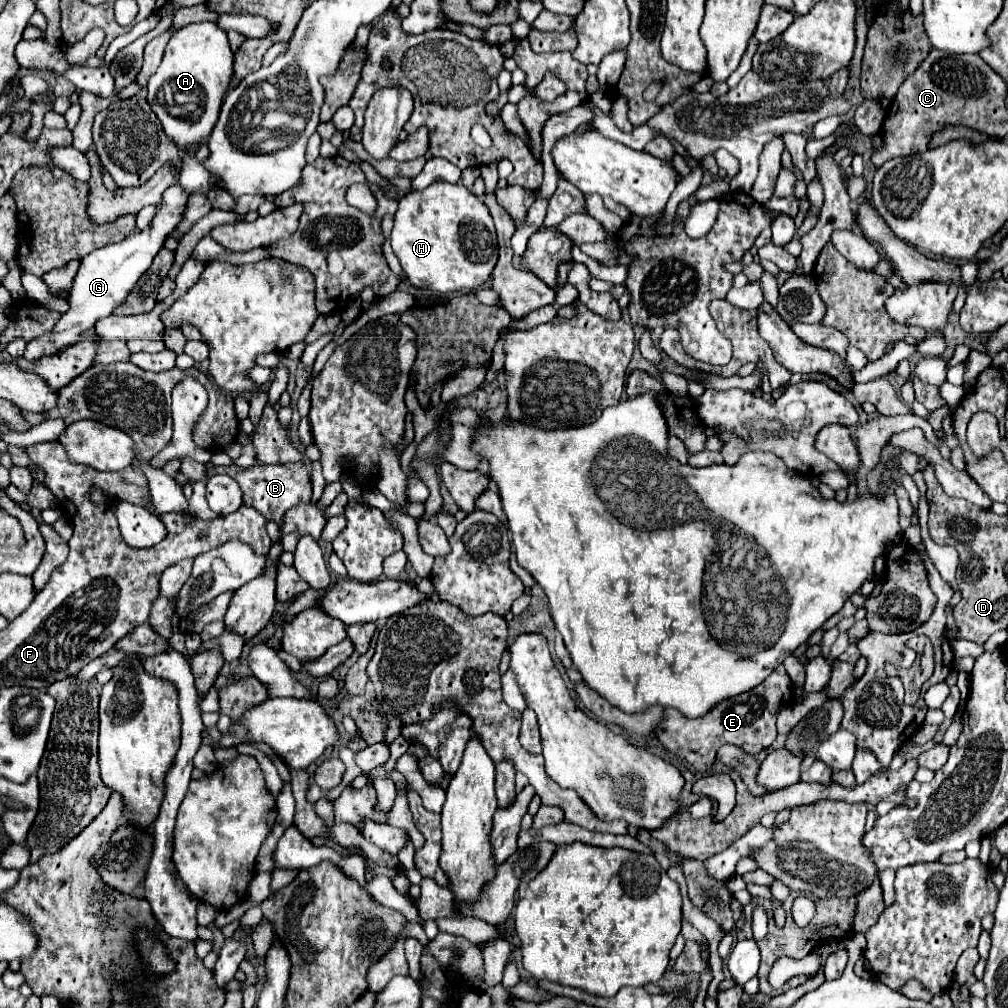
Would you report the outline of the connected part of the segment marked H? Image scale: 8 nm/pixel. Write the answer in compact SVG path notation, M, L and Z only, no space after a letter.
M435 182L425 190L411 192L399 200L399 208L395 212L395 226L389 236L395 256L401 262L401 268L407 280L421 290L431 290L439 294L447 292L473 292L481 288L497 262L497 236L491 214L481 198L473 196L461 184Z

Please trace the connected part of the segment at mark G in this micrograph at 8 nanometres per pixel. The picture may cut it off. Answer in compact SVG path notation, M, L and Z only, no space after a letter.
M173 184L171 188L167 188L163 192L161 204L157 206L157 214L153 216L151 224L145 230L133 232L123 242L109 244L109 246L99 248L99 250L91 252L89 256L85 256L81 260L81 268L79 268L79 272L75 276L75 282L73 282L73 288L71 288L71 296L69 296L69 306L71 308L69 308L69 312L61 316L61 320L55 324L51 334L29 342L23 358L29 360L29 362L35 362L43 356L51 356L51 354L59 352L61 348L79 342L81 332L93 328L99 318L109 316L127 298L129 290L137 284L141 274L151 266L155 254L165 244L167 236L183 220L183 214L187 210L187 198L189 198L189 194L179 184Z

